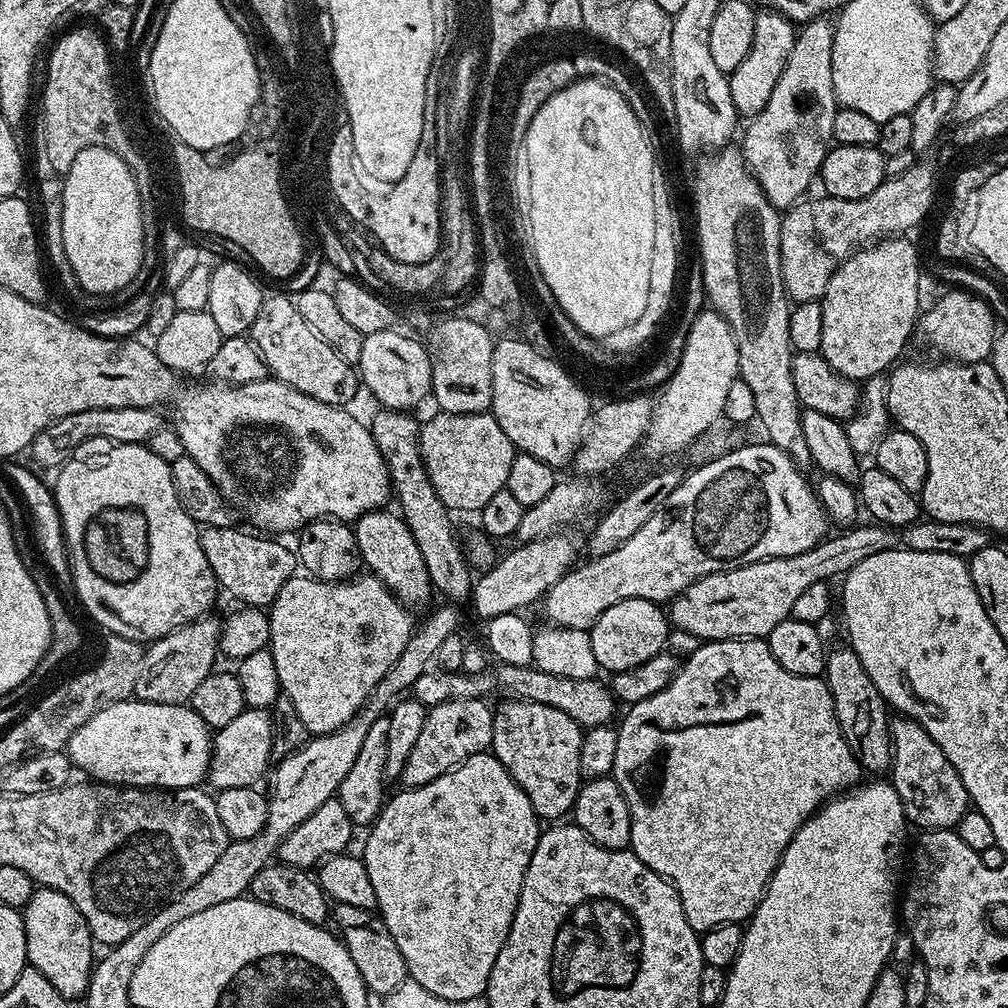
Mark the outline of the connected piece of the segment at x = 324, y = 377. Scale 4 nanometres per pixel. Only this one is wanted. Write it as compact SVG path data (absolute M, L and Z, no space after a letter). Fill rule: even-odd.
M265 295L258 310L258 318L254 318L252 323L250 339L275 379L294 386L294 390L302 390L302 394L310 394L310 398L318 398L318 402L337 406L351 405L351 400L356 396L356 384L358 388L357 369L344 361L312 329L310 322L298 314L296 301L291 295Z

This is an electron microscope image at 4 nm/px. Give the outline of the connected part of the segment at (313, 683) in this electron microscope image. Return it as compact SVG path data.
M297 574L278 590L276 601L270 605L270 647L274 654L274 666L278 666L278 682L283 695L290 698L298 718L302 718L306 730L312 736L329 736L344 728L368 695L382 682L386 670L398 662L398 654L406 650L414 631L412 616L395 594L376 576L360 574L355 578L324 581L311 574Z

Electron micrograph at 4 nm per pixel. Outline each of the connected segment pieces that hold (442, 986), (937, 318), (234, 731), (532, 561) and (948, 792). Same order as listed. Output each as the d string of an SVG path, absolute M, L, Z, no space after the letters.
M491 751L479 752L466 758L458 767L450 769L446 774L434 778L434 782L426 786L400 790L393 800L391 797L381 808L370 831L372 833L364 844L362 859L366 866L366 874L370 874L370 882L374 886L378 915L390 930L402 954L407 975L417 980L427 992L443 1000L474 1000L483 997L488 991L490 970L502 950L504 939L507 938L512 925L512 919L520 901L520 891L526 878L526 870L530 866L530 858L540 841L542 824L534 806L530 806L530 798L526 798L526 794L516 785L514 778L510 778L502 762L498 762L498 758L493 756Z
M948 290L945 296L940 296L932 305L923 309L918 320L918 336L921 336L930 347L936 352L941 352L941 357L952 362L962 364L978 364L987 361L992 355L992 347L998 335L997 317L994 315L992 307L974 292L963 290Z
M245 707L234 722L215 729L212 738L212 757L208 763L207 783L212 783L213 789L259 785L264 771L273 763L272 754L272 714L263 708Z
M559 532L530 543L516 546L513 552L499 557L492 567L481 571L472 585L470 608L473 608L484 622L500 614L519 613L528 604L536 603L560 581L577 561L576 544L568 536L569 533Z
M896 718L890 724L892 730L892 766L890 783L897 800L902 802L904 814L909 825L917 824L920 830L952 830L960 819L970 810L970 801L966 786L962 786L962 778L958 778L958 770L950 766L950 758L942 754L938 742L922 730L918 722L907 718Z

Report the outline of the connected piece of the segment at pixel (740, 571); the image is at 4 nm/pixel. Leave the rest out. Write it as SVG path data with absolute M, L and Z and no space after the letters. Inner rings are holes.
M921 518L899 530L875 522L867 523L860 522L837 531L837 536L829 535L802 554L770 558L698 578L670 602L671 627L680 632L691 632L693 637L704 642L766 638L770 630L778 626L778 622L791 617L794 601L809 586L831 581L831 576L843 577L844 573L858 566L858 562L870 558L870 554L882 554L882 550L901 547L930 554L954 554L970 558L990 544L988 529L962 522L938 522Z

